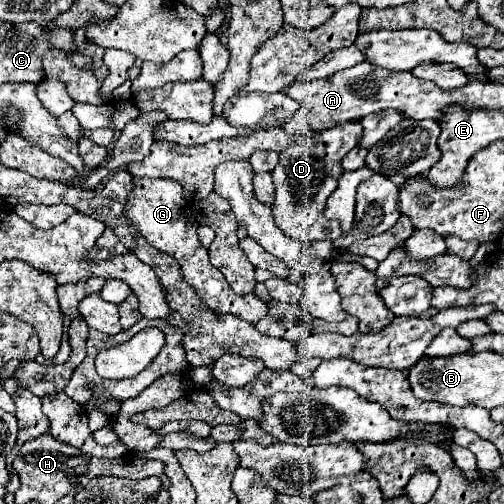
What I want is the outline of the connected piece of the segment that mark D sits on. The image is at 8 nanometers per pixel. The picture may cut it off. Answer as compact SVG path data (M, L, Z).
M360 120L344 122L340 126L332 126L332 130L316 132L316 142L310 146L292 142L292 146L280 152L280 162L272 172L276 186L272 216L276 226L286 236L302 242L312 242L312 240L336 240L342 234L338 222L332 222L324 216L324 204L326 198L336 190L340 174L344 172L340 160L357 146L361 134Z

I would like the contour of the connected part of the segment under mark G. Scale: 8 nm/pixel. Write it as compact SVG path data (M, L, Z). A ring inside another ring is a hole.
M134 178L134 188L128 196L128 206L124 208L128 220L136 226L136 230L156 248L170 254L178 260L184 280L194 286L202 302L218 314L234 314L252 324L262 320L268 314L268 304L262 302L256 294L240 296L230 290L224 274L214 268L208 260L208 250L200 244L198 238L198 220L192 214L188 202L182 198L182 186L176 180L168 178Z

